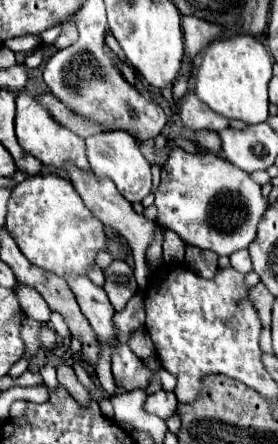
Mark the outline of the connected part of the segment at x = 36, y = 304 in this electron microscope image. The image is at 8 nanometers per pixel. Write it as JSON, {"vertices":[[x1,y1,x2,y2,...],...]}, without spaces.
{"vertices":[[16,286,16,292,20,296,20,304,22,304,28,318,38,320,42,324,50,320,50,306,42,300,40,292,36,292,30,286]]}

